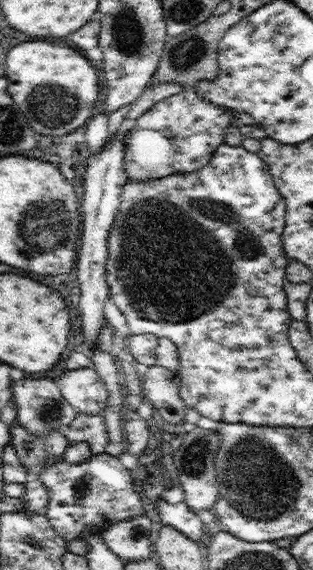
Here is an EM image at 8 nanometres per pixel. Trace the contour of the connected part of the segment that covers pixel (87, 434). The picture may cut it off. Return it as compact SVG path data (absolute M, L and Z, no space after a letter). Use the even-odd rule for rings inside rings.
M77 413L65 431L65 436L70 444L89 444L93 455L103 453L109 443L102 414Z

